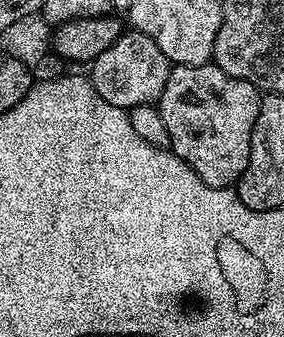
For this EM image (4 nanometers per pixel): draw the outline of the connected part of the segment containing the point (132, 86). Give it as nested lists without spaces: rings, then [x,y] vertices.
[[[130,29],[118,38],[116,45],[104,49],[104,53],[100,53],[100,57],[89,64],[88,78],[96,93],[100,93],[108,105],[127,109],[144,107],[157,104],[161,99],[168,85],[171,66],[170,60],[164,57],[160,45],[156,45],[152,37]]]

